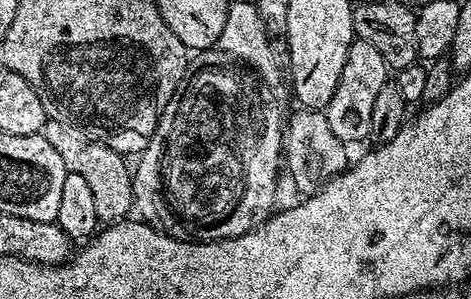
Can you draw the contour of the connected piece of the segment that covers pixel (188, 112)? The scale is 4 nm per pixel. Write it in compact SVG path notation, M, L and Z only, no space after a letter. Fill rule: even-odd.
M206 67L203 69L203 71L198 71L189 76L185 80L184 86L179 90L178 94L174 96L174 98L170 99L168 101L168 105L165 107L165 109L162 110L161 117L158 118L158 124L156 125L156 129L154 130L154 135L150 139L150 144L146 146L145 151L141 152L137 156L136 166L133 168L132 174L134 177L134 207L136 208L136 211L139 211L141 218L145 220L145 222L155 226L160 231L166 232L167 235L171 235L174 239L189 239L191 241L213 241L216 239L235 239L236 237L240 237L244 233L248 233L252 228L259 227L261 223L270 218L272 212L275 210L274 207L274 194L278 191L278 167L280 171L280 164L283 162L284 156L282 154L282 136L284 134L284 119L281 119L280 116L277 115L276 112L270 111L270 107L266 103L262 103L262 95L260 92L257 91L256 88L253 87L252 84L249 83L248 80L245 79L244 76L241 75L238 71L229 71L226 67ZM174 187L174 195L169 195L168 192L172 190Z

